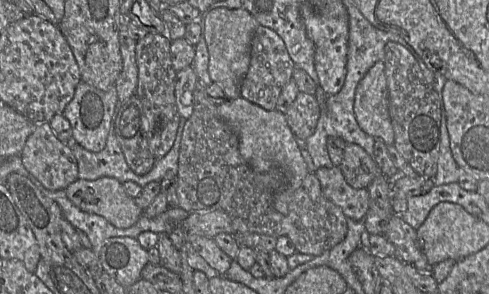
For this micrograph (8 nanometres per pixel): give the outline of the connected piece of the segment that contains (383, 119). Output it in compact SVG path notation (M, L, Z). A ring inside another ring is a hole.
M383 61L376 62L357 85L354 113L360 128L374 138L380 138L387 146L394 145L395 133L389 112L389 91Z

